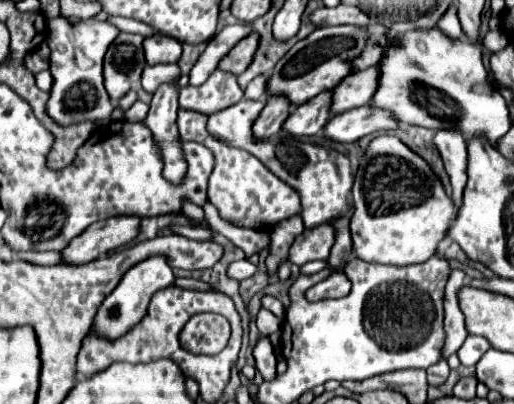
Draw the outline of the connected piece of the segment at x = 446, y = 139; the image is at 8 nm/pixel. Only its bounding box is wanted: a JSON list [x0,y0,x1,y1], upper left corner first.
[435,130,467,200]

